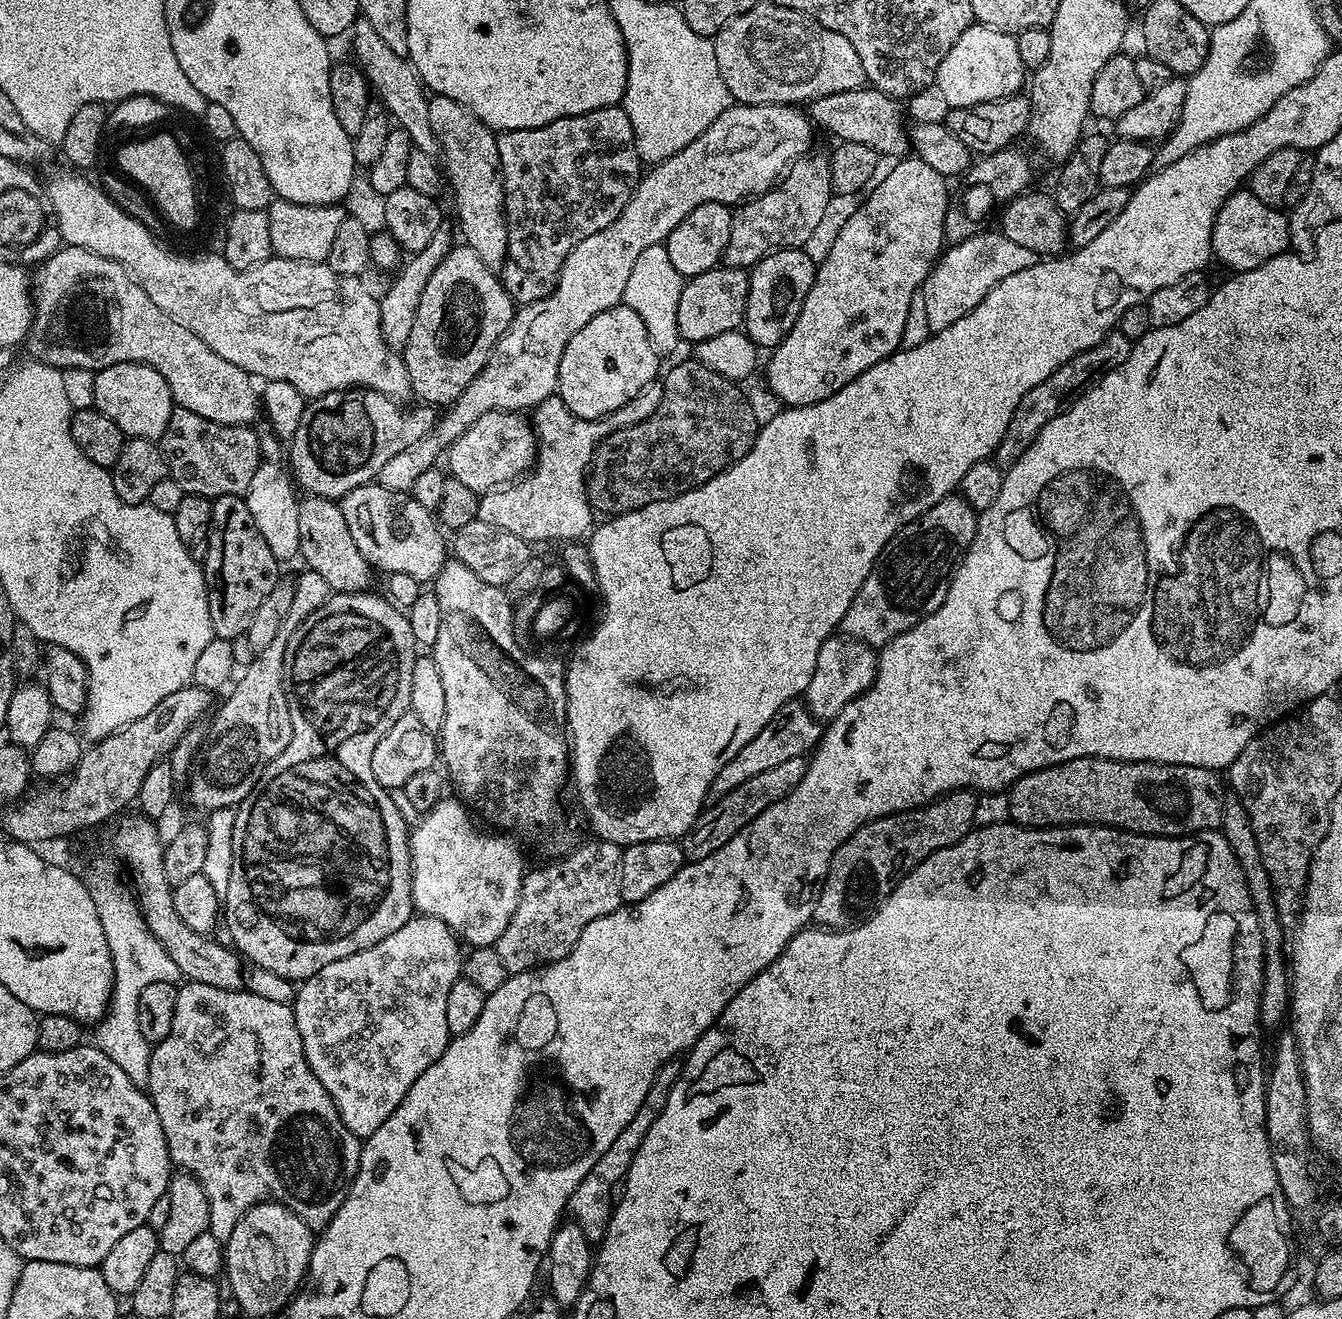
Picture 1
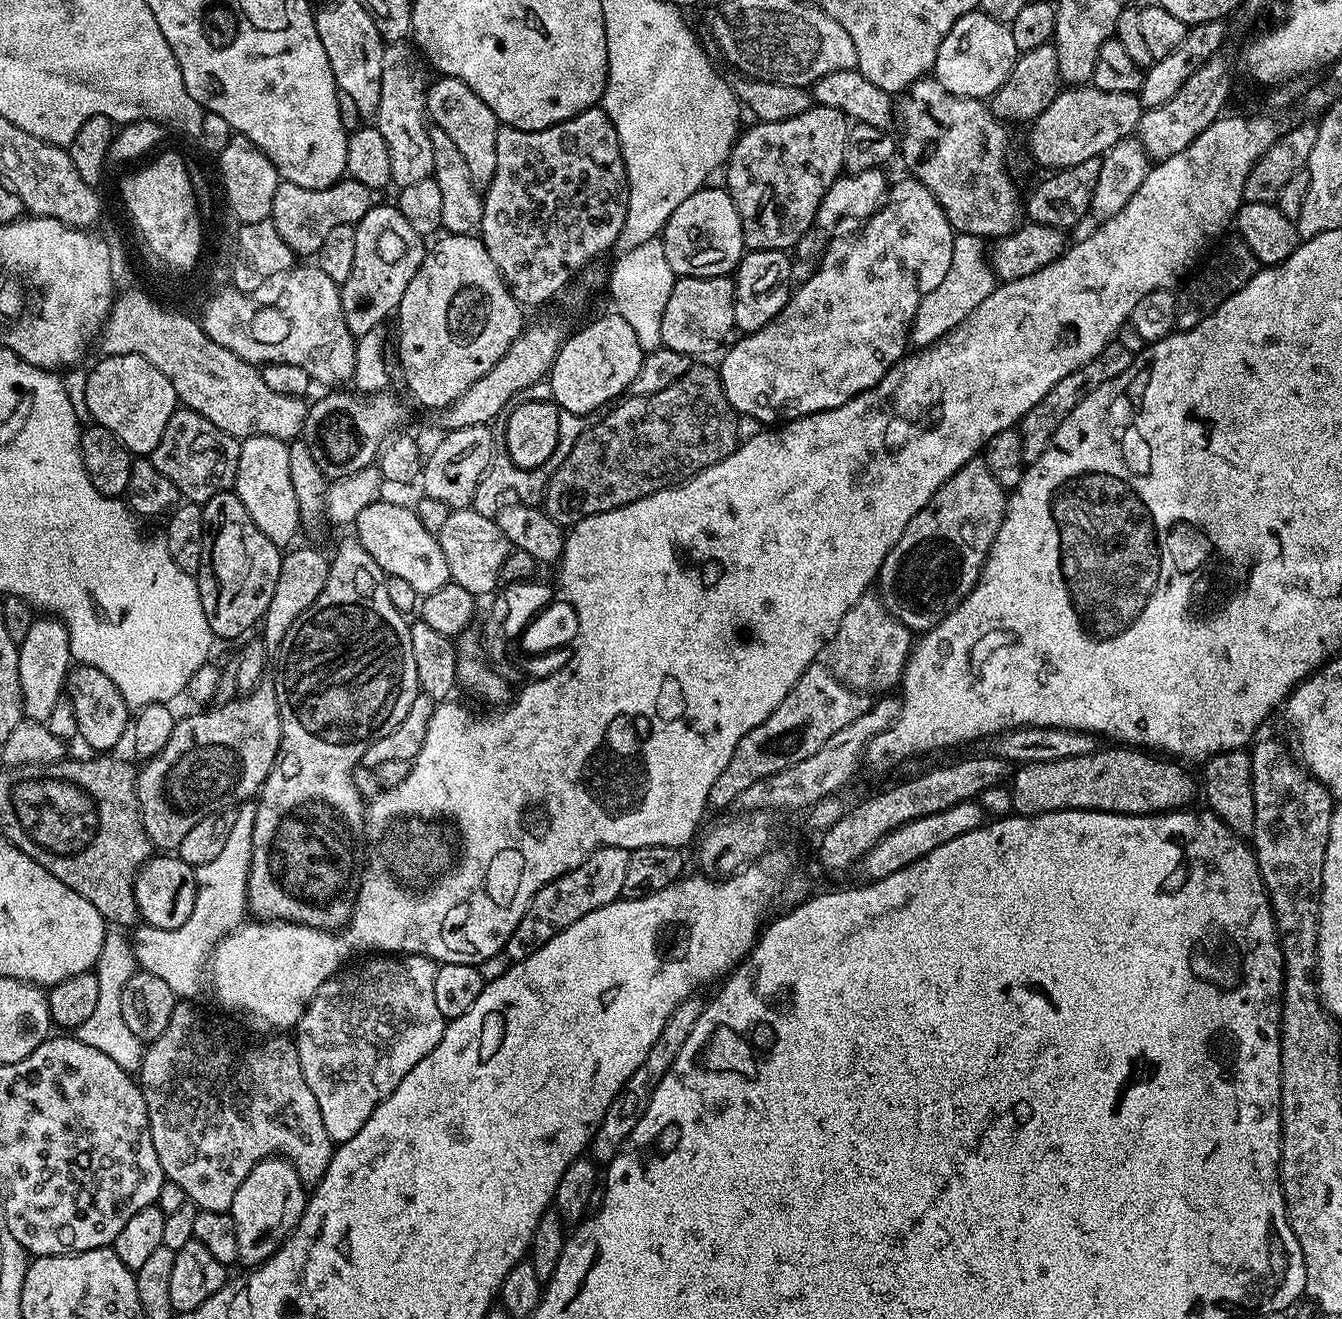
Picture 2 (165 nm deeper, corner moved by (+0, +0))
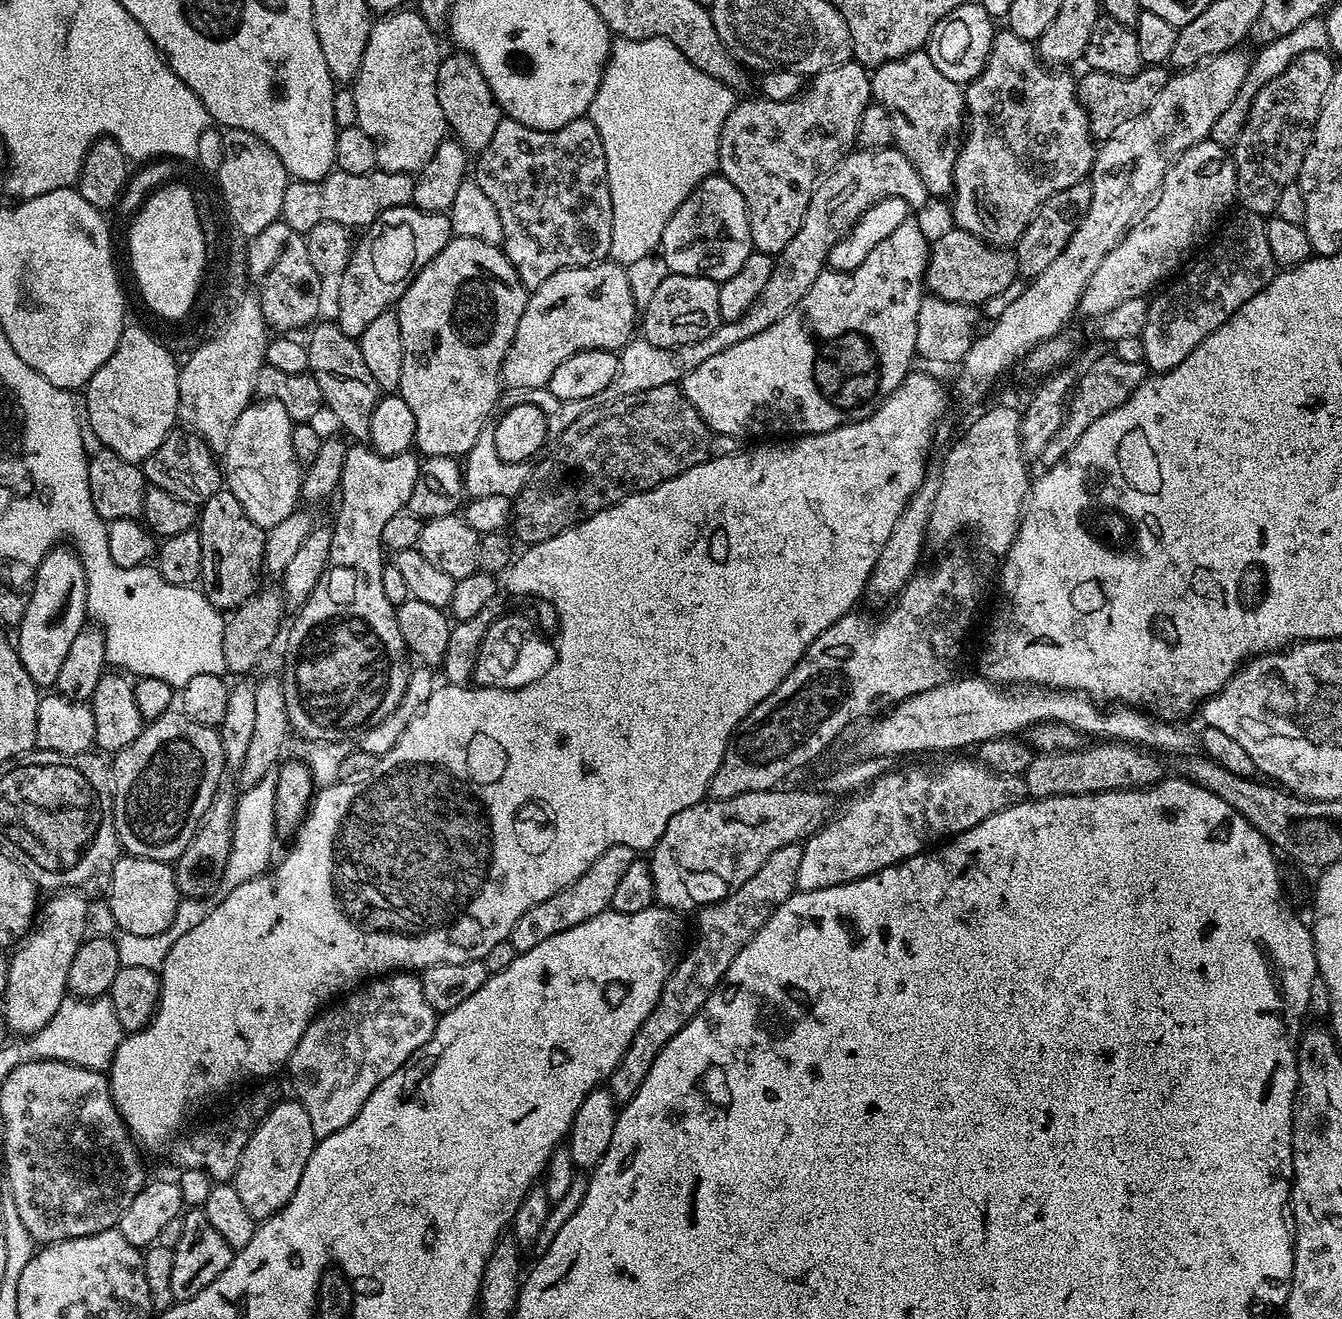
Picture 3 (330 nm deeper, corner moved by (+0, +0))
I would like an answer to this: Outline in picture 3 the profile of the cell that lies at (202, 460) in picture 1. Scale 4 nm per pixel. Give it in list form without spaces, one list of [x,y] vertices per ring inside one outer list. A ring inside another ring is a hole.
[[[173,430],[142,462],[144,479],[153,488],[161,488],[174,498],[182,498],[182,502],[190,502],[202,506],[214,493],[222,488],[222,468],[218,463],[217,453],[212,451],[207,442],[195,432],[187,430]]]

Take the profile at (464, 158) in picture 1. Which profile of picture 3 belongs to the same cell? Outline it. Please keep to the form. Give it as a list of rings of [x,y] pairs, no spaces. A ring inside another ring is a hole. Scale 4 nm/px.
[[[456,50],[453,53],[453,56],[445,55],[438,66],[435,83],[438,106],[442,106],[442,114],[454,139],[469,154],[479,154],[490,146],[490,138],[494,138],[494,130],[498,130],[502,113],[482,70],[478,70],[478,62],[466,52]]]

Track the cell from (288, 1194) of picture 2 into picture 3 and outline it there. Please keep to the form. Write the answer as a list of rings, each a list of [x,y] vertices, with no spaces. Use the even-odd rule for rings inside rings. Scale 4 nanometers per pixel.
[[[289,1098],[269,1107],[268,1115],[256,1125],[252,1137],[246,1142],[234,1177],[238,1198],[242,1198],[246,1210],[250,1210],[257,1222],[268,1219],[290,1202],[294,1190],[298,1190],[302,1170],[306,1170],[306,1162],[310,1162],[317,1139],[314,1126],[310,1126],[310,1114],[306,1114],[299,1100]]]

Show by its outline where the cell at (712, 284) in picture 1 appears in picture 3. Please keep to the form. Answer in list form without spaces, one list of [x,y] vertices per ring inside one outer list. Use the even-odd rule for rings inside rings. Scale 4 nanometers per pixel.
[[[669,274],[658,286],[658,290],[655,290],[649,304],[642,308],[642,315],[638,320],[642,339],[650,342],[650,346],[669,348],[686,342],[698,342],[706,338],[706,334],[714,334],[714,330],[722,322],[718,310],[719,293],[720,284],[705,276]]]

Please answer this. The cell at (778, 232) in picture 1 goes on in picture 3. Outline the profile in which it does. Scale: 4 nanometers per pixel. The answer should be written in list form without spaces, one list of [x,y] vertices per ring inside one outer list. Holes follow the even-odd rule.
[[[850,59],[844,64],[817,72],[807,81],[804,91],[784,102],[763,98],[741,99],[730,110],[730,118],[722,126],[718,158],[719,175],[726,177],[742,194],[750,222],[750,238],[755,251],[775,257],[798,234],[802,218],[806,218],[806,206],[814,190],[834,171],[849,152],[857,147],[858,118],[872,100],[872,81],[869,69]]]

